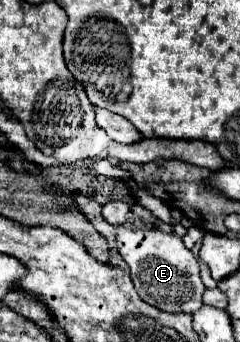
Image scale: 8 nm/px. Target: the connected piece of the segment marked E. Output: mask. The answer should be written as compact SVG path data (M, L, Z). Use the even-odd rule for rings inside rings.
M116 227L116 241L118 251L124 257L124 261L130 267L132 283L138 291L138 295L158 307L166 313L188 313L194 315L204 303L202 295L206 291L202 279L200 279L200 267L198 259L184 247L182 239L178 235L162 233L160 229L124 229Z

